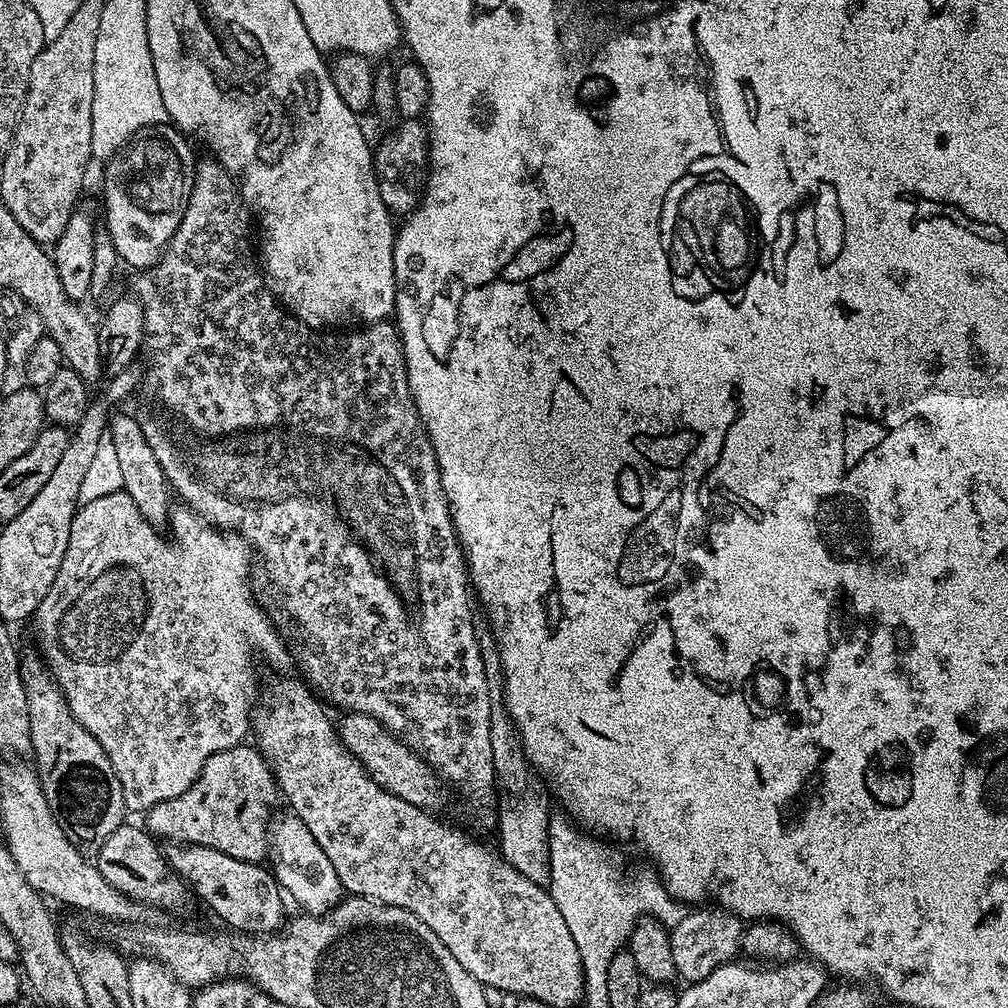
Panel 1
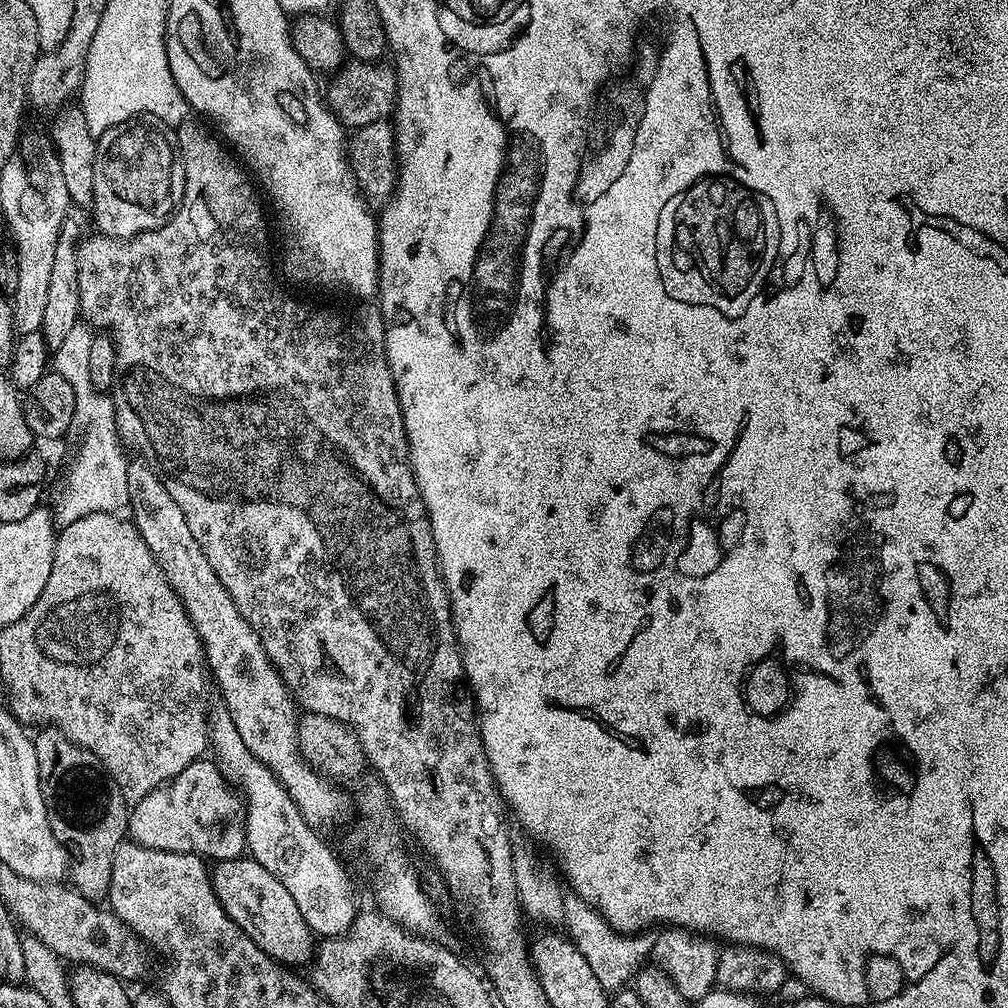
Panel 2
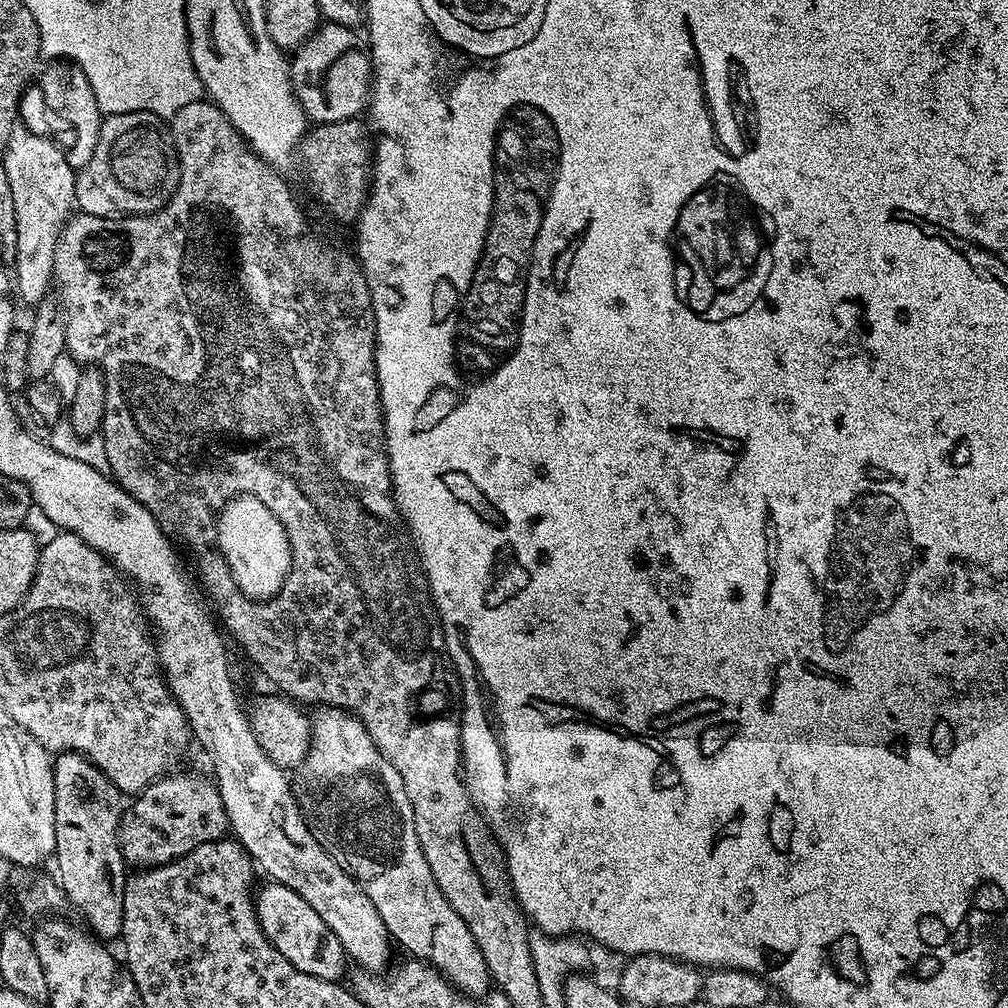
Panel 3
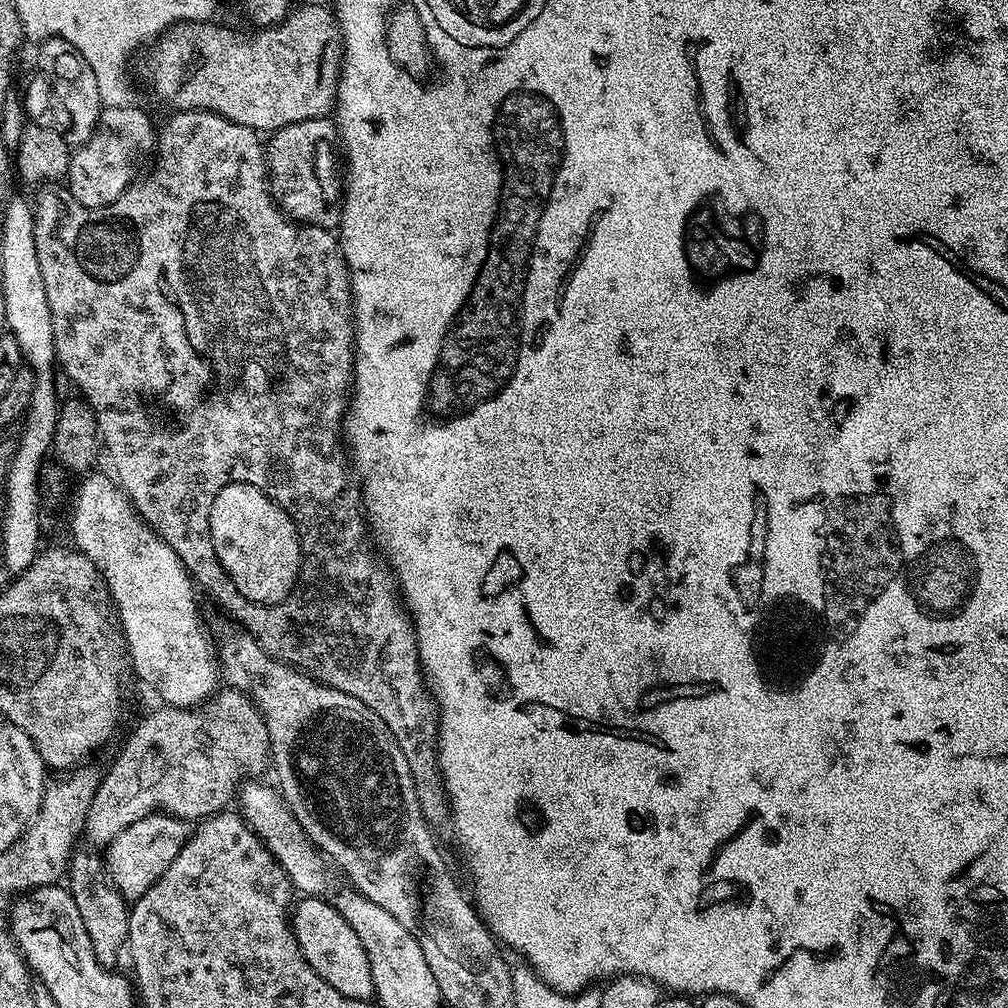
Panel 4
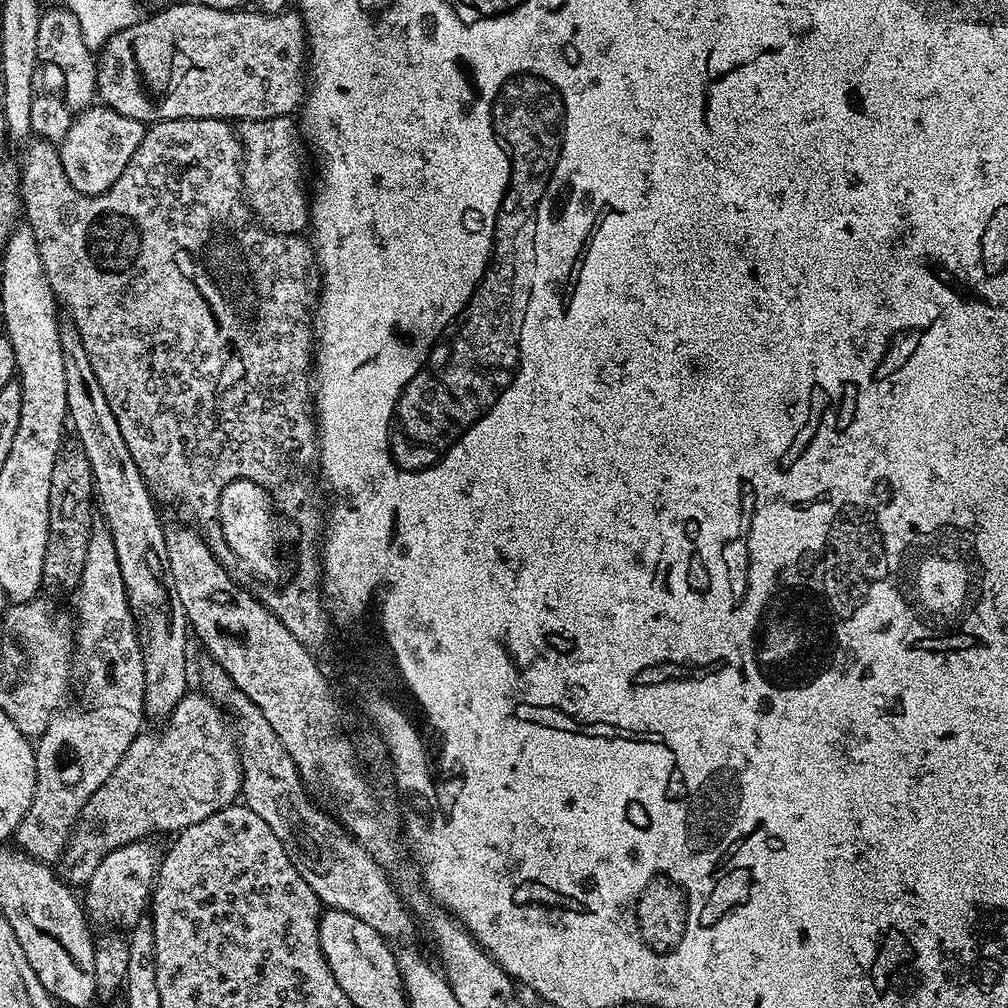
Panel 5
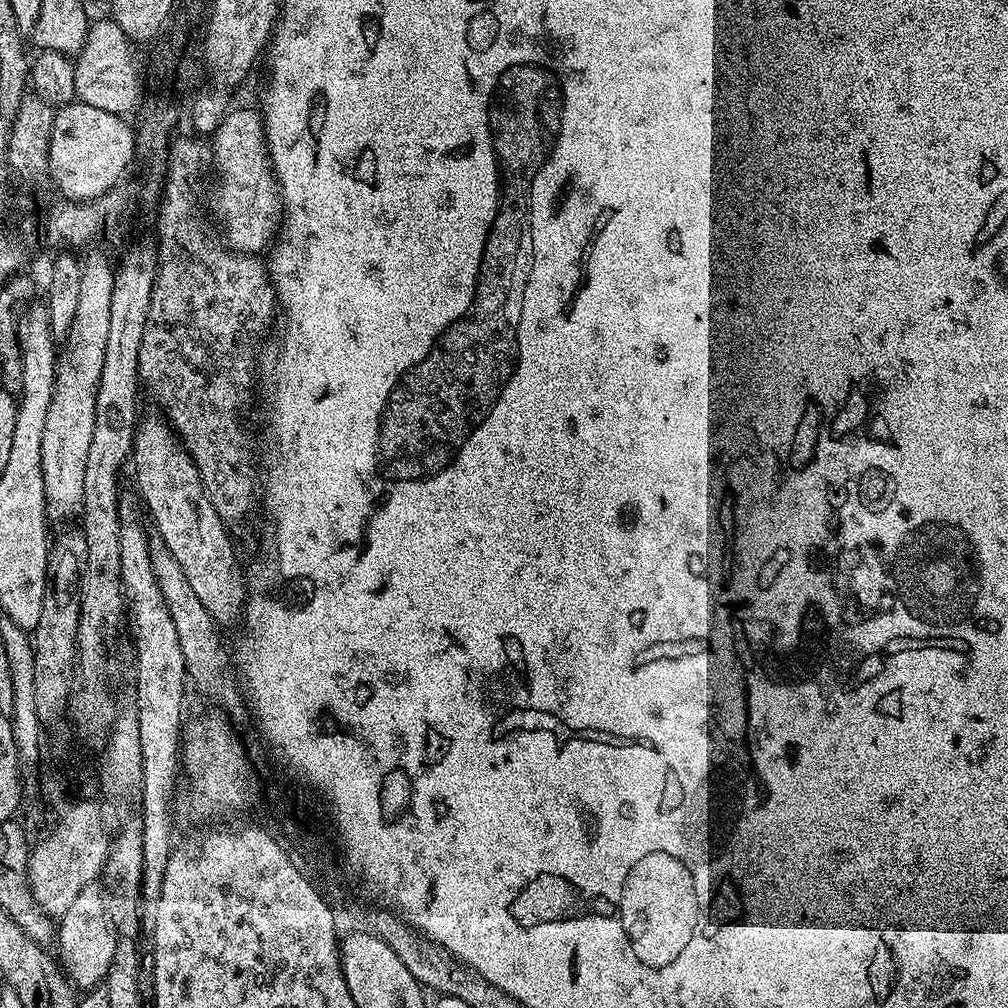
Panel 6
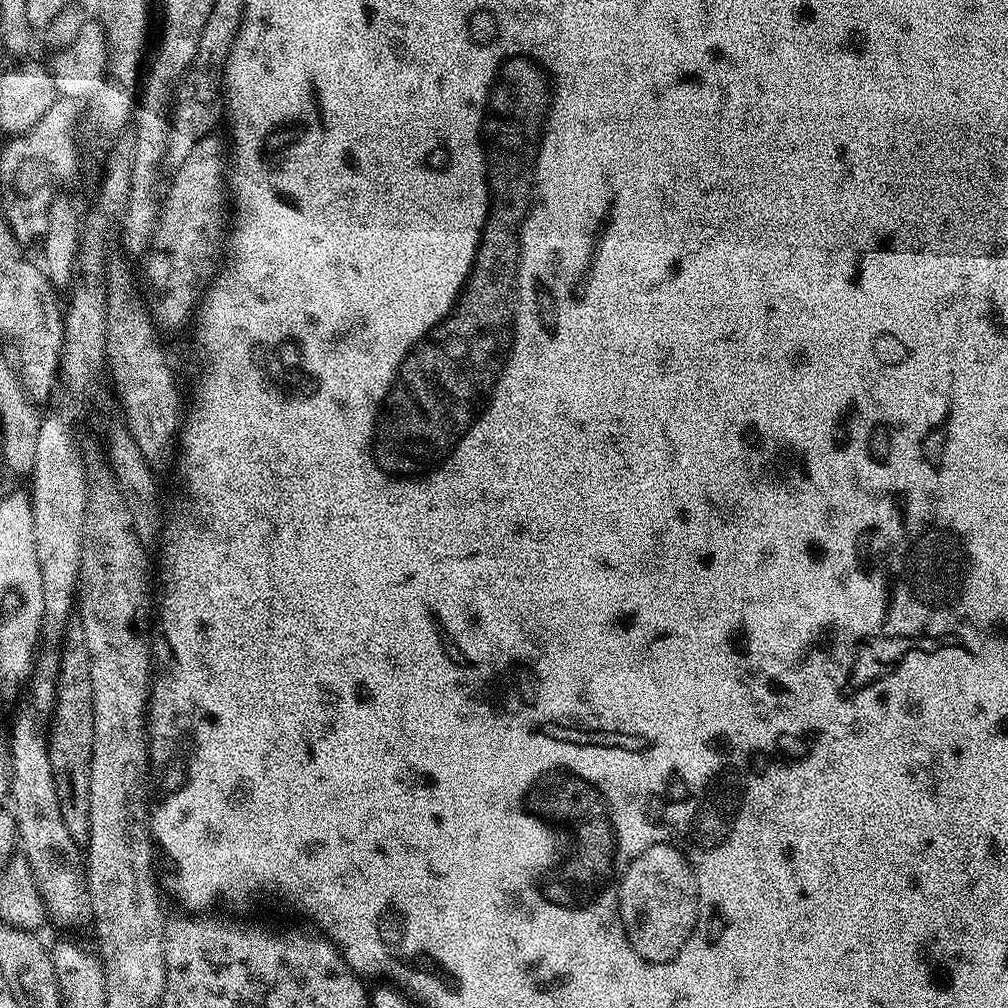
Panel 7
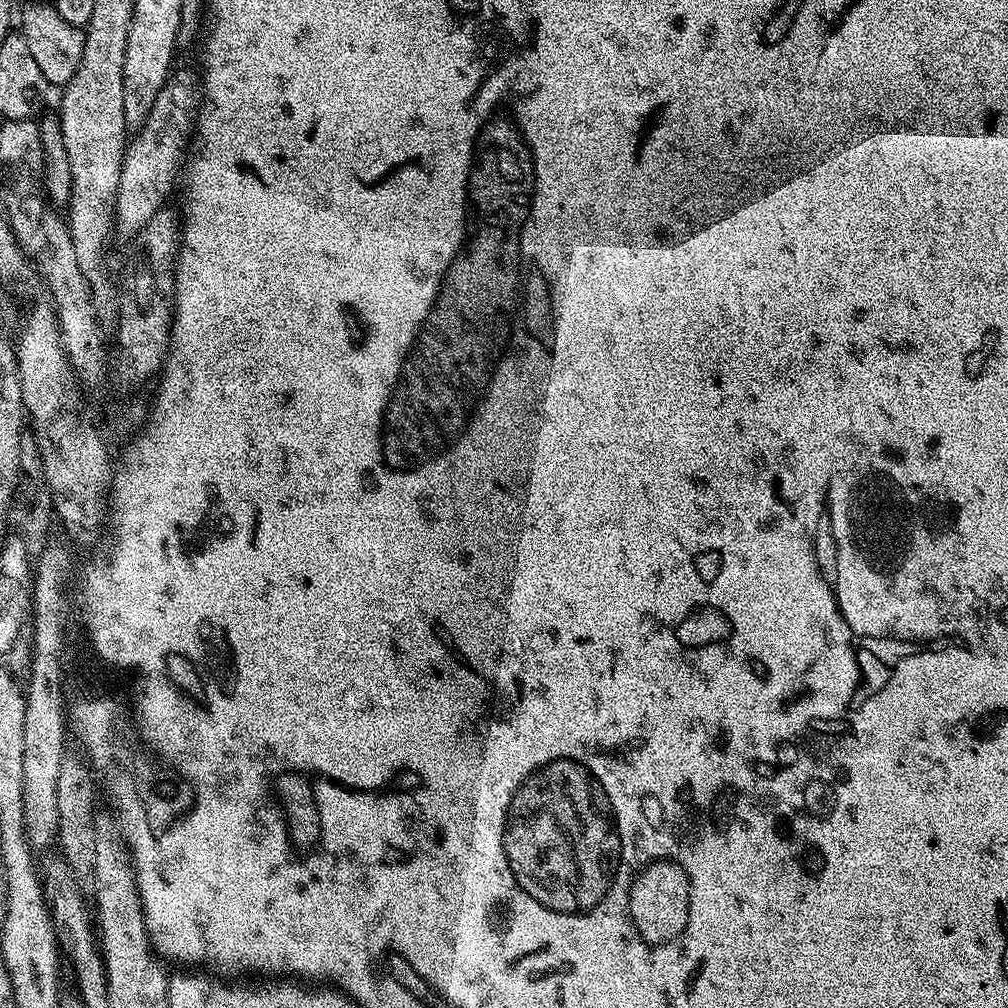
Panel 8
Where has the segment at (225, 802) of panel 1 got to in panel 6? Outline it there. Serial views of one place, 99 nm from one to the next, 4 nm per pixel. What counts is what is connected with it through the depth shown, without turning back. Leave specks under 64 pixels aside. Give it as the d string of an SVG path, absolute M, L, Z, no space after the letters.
M99 883L86 886L86 890L82 890L82 894L78 894L77 900L70 905L70 910L66 910L66 914L58 920L58 960L69 981L80 990L99 988L107 981L116 953L118 933L109 901L102 888L100 893L100 888Z

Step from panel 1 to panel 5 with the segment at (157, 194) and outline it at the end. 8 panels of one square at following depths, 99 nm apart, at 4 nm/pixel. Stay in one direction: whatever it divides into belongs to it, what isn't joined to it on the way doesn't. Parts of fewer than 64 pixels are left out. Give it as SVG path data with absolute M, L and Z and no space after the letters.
M93 106L85 108L73 119L70 130L58 147L62 158L62 170L66 170L66 178L80 192L88 196L98 196L126 170L126 162L134 158L134 150L142 142L146 128L134 118L126 118L112 108Z

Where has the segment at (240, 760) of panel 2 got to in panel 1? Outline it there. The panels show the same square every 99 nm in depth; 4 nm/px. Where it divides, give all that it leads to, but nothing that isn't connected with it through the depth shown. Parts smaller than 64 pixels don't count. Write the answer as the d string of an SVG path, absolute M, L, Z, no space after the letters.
M291 814L277 815L271 821L268 830L268 855L272 860L270 871L276 877L276 883L289 897L293 896L301 904L303 911L310 916L321 916L329 912L335 904L339 904L345 895L338 874L334 874L334 866L330 866L330 858L322 854L322 846L314 842L314 834L306 830L300 819Z

